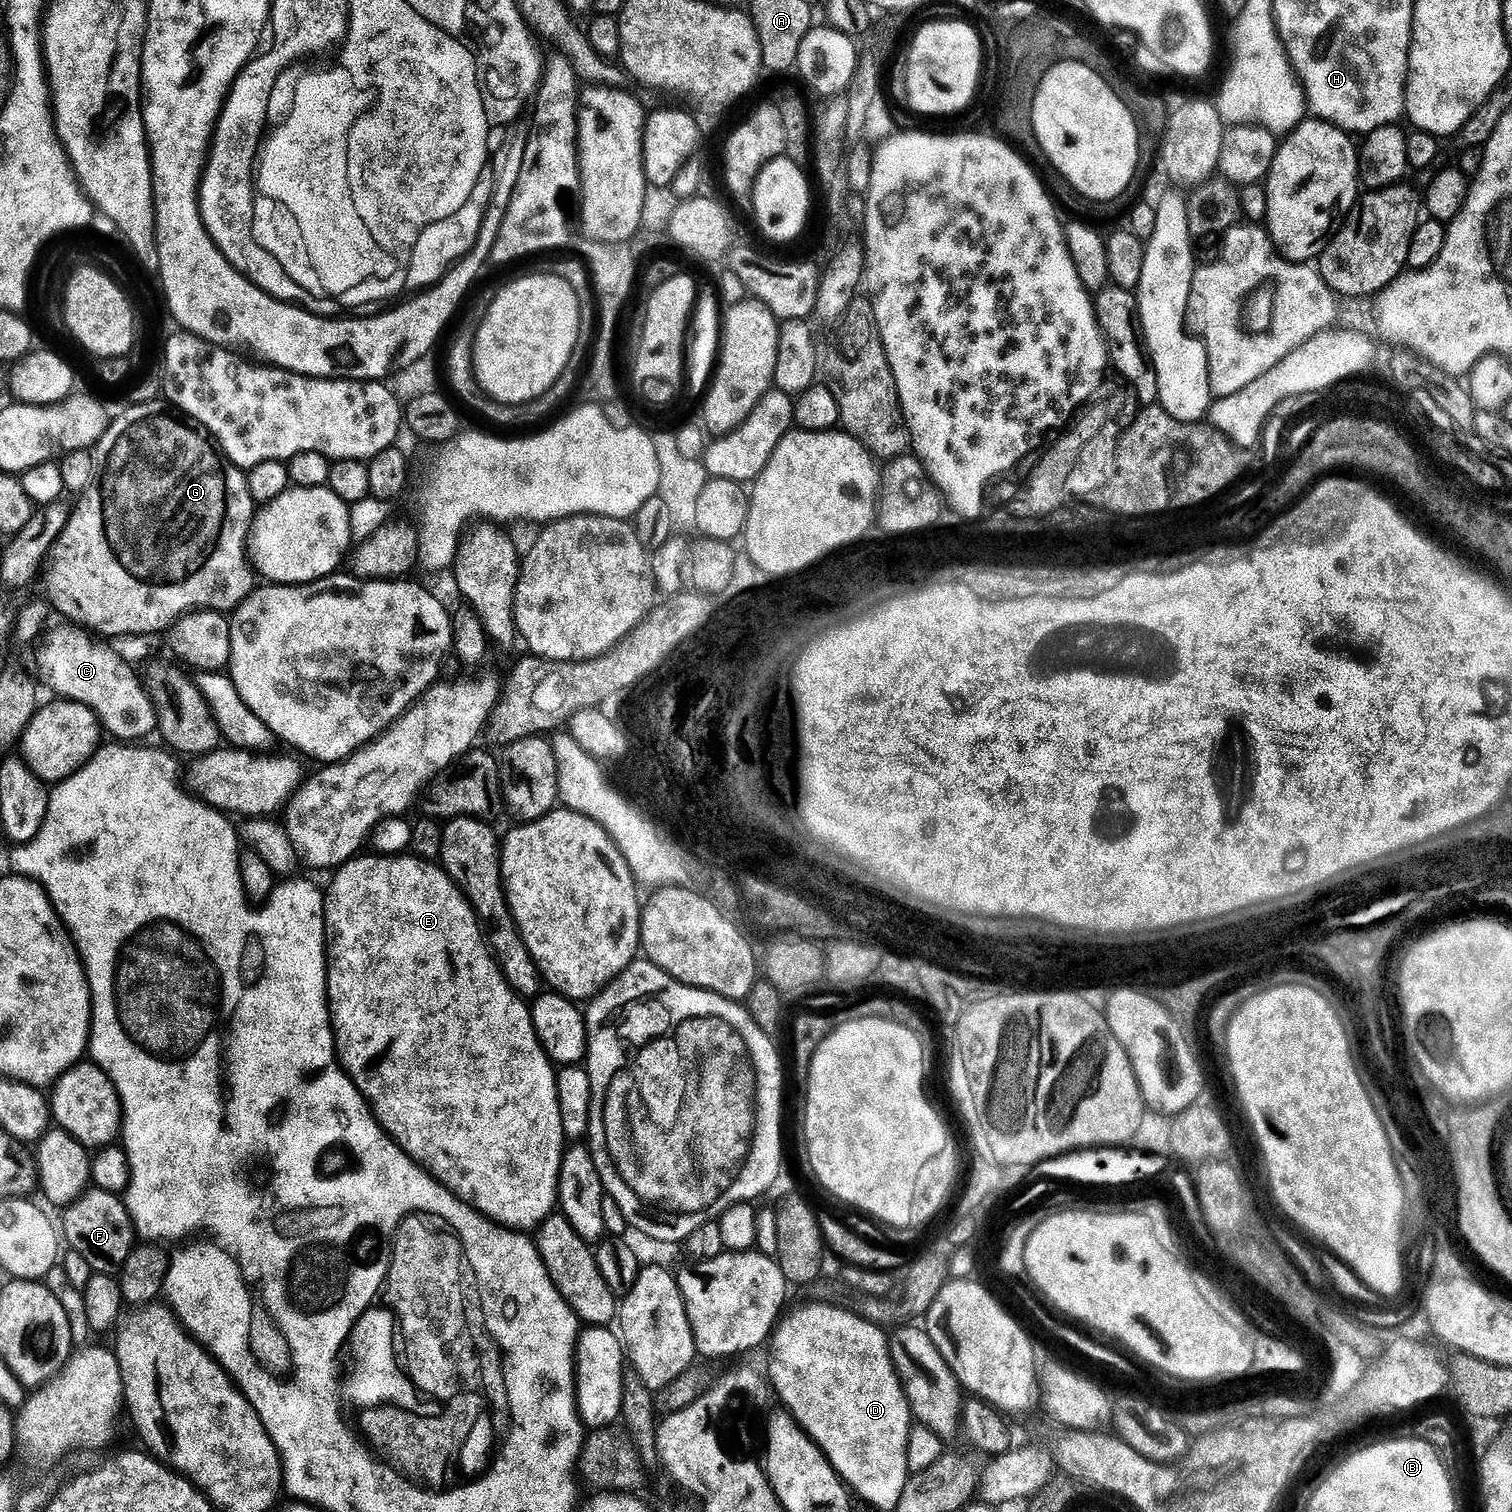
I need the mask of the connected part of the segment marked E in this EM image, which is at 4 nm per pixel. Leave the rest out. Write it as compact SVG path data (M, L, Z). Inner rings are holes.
M357 854L341 868L335 869L324 897L324 931L328 949L328 1012L332 1015L332 1033L340 1067L354 1082L354 1086L358 1086L358 1090L372 1107L376 1121L384 1127L388 1137L415 1164L419 1164L430 1175L435 1176L437 1182L447 1192L453 1192L459 1200L505 1228L535 1229L545 1217L553 1215L558 1204L556 1143L562 1140L562 1129L556 1089L557 1069L553 1061L548 1059L544 1047L540 1045L540 1040L536 1036L529 1005L523 1004L512 993L501 965L494 959L485 937L484 940L480 937L481 921L477 913L466 899L465 893L443 867L435 863L427 864L424 860L415 860L412 854L364 855ZM370 1036L436 1036L436 1038L370 1038Z

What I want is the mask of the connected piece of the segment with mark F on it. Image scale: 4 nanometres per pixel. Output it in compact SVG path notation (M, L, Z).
M93 1187L85 1191L84 1195L77 1196L63 1209L64 1217L58 1220L58 1228L62 1233L62 1240L71 1251L77 1252L86 1260L93 1273L112 1274L119 1270L126 1262L128 1255L134 1249L134 1229L128 1217L121 1197L114 1192L103 1192L102 1189Z

